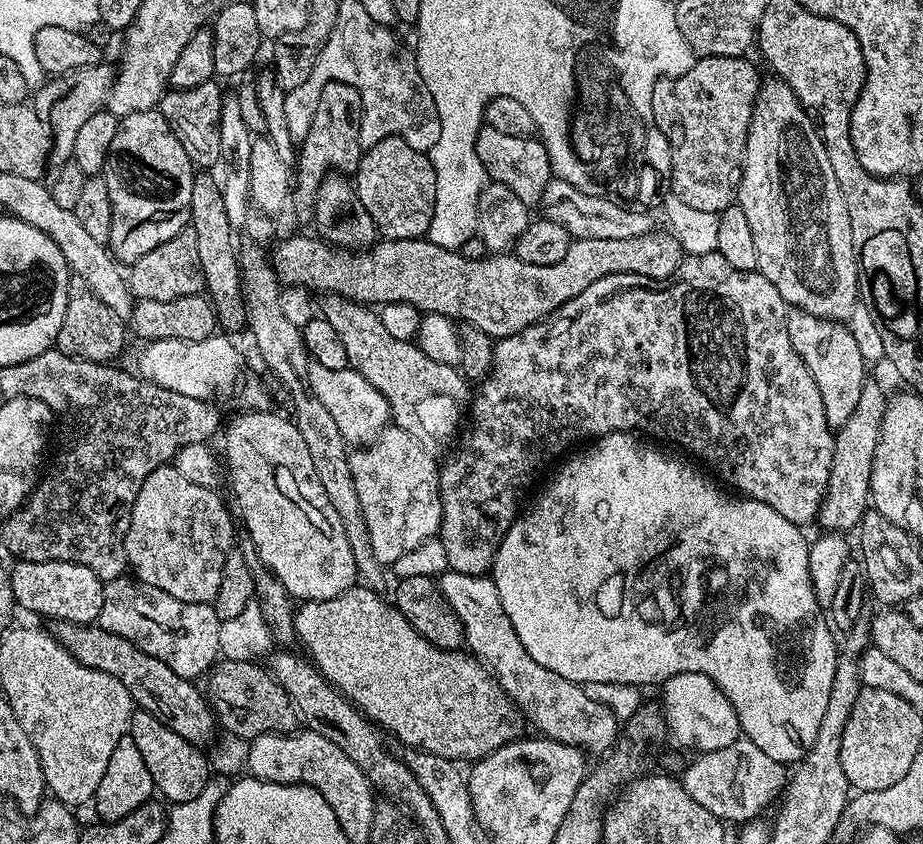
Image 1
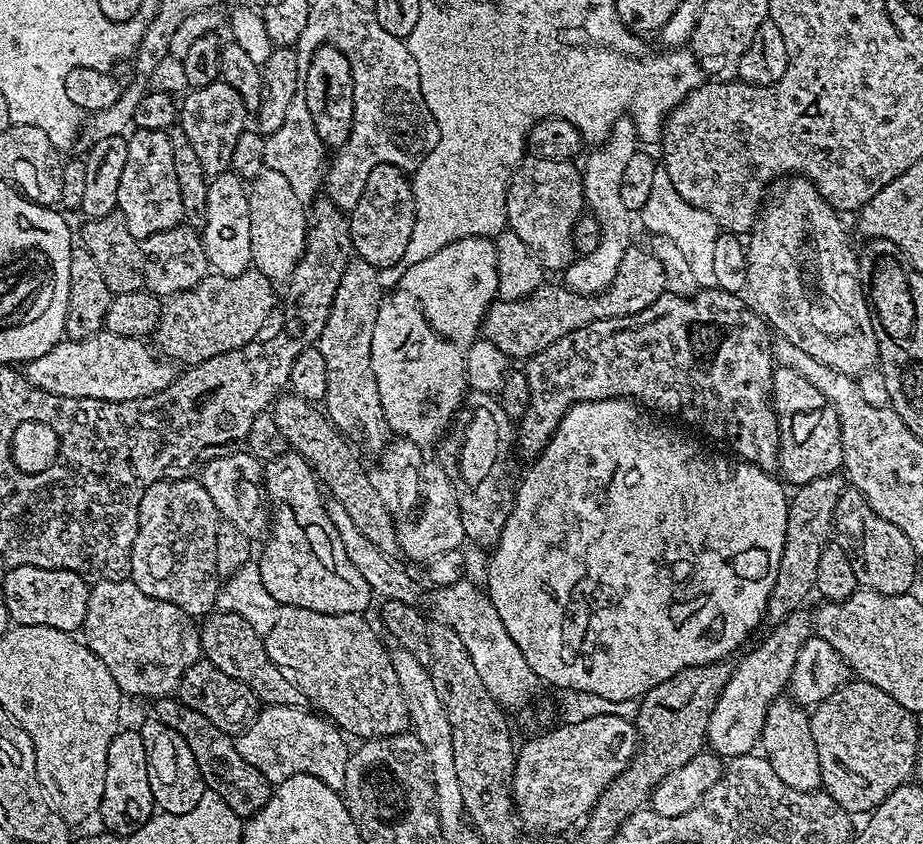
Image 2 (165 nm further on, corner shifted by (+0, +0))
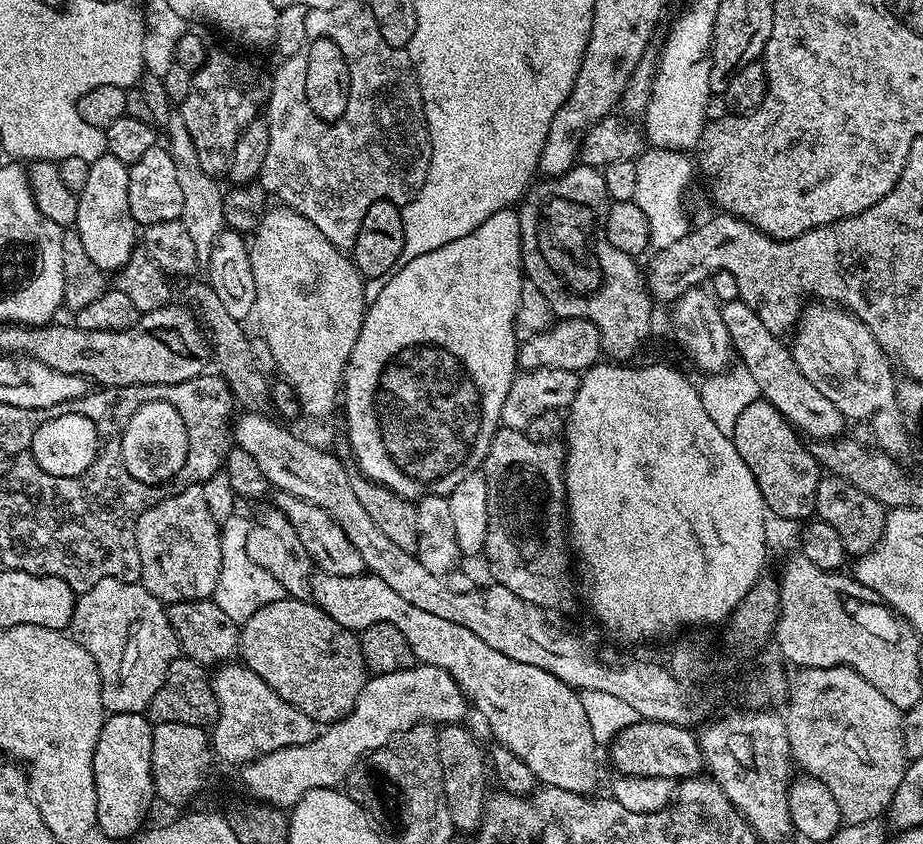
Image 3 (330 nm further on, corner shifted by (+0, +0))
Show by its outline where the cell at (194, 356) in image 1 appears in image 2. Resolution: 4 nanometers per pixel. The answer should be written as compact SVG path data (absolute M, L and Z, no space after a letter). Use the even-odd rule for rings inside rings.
M106 331L96 332L84 340L63 339L54 345L40 358L27 361L26 375L31 384L55 396L66 398L94 398L95 400L113 400L122 402L128 399L138 399L161 392L176 379L178 372L167 359L161 358L151 347L147 348L143 339L134 336L119 336Z

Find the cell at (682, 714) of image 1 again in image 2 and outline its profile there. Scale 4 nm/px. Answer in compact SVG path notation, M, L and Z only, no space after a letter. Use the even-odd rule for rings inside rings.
M797 610L771 630L753 652L745 651L745 656L735 661L732 676L710 714L706 744L721 758L747 756L760 744L768 707L789 685L798 650L814 635L814 620L804 610Z

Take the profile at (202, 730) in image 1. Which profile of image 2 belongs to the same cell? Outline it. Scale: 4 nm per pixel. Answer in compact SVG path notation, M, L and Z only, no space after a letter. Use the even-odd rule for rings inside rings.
M160 698L155 704L155 719L182 734L186 746L190 747L194 762L198 762L198 770L202 774L207 791L218 794L218 798L222 798L222 802L226 802L226 806L230 806L230 810L234 810L234 814L242 818L250 817L262 806L266 806L266 802L272 796L273 785L269 784L261 772L254 770L254 766L250 766L246 758L242 758L231 733L219 730L210 718L192 707L186 707L180 699Z

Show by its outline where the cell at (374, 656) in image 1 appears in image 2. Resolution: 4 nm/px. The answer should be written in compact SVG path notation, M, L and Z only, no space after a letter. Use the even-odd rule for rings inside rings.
M286 604L277 611L274 626L270 626L263 640L266 653L287 671L309 705L317 704L312 706L341 732L366 741L410 728L398 674L394 674L386 644L376 635L377 629L371 628L359 612L322 614Z

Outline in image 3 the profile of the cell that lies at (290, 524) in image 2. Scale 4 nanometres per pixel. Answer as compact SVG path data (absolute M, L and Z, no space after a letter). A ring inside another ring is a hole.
M316 574L311 577L314 602L334 622L343 628L350 628L359 634L364 629L378 622L386 622L390 626L398 626L404 637L410 642L410 650L417 661L430 666L438 666L446 670L454 678L456 685L464 691L471 707L480 711L488 728L497 736L501 745L518 754L526 766L536 776L541 785L570 790L581 794L592 794L596 788L596 751L598 745L594 733L590 731L590 722L586 719L586 709L582 707L580 692L566 682L554 678L554 674L546 674L546 670L538 670L538 666L526 666L526 662L514 662L514 658L506 658L506 654L498 654L494 646L486 646L478 634L466 630L466 626L458 626L458 622L446 622L446 618L438 618L426 610L418 610L418 606L410 606L406 598L401 598L395 590L390 590L382 578L371 574L358 576L330 576Z

